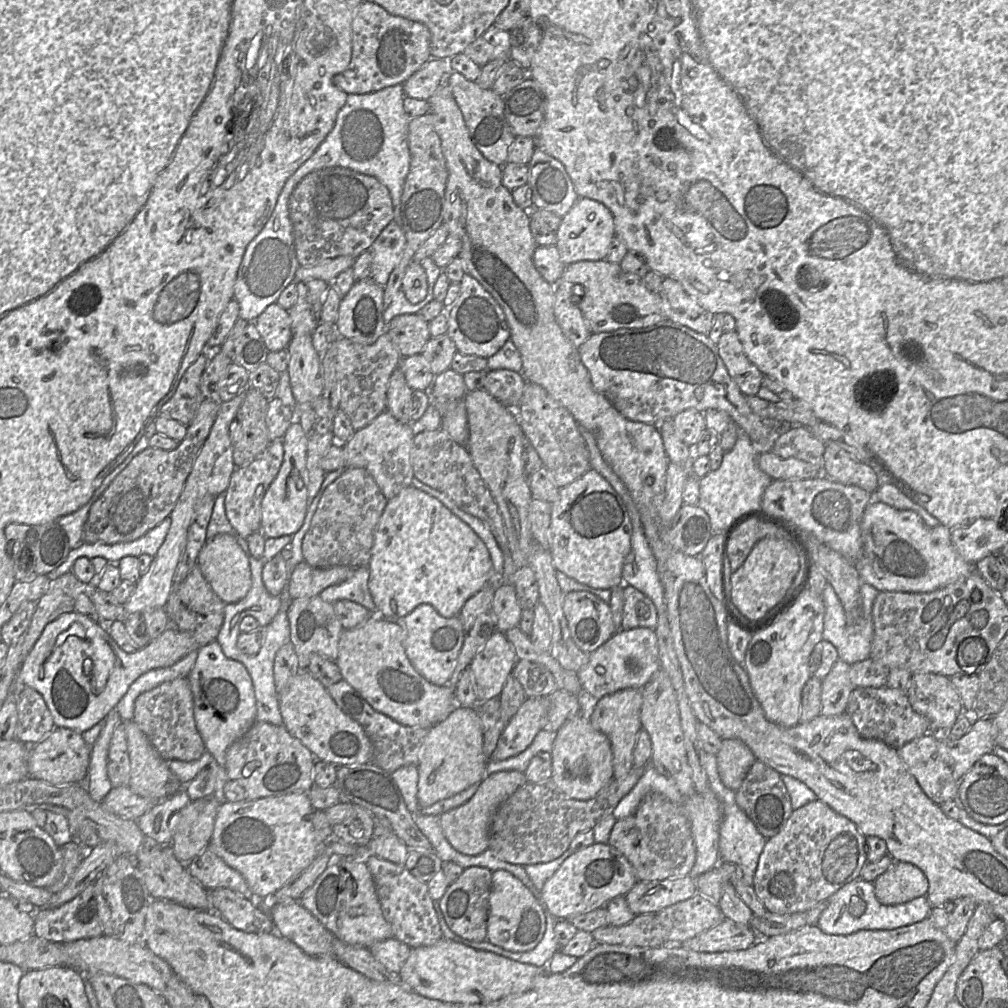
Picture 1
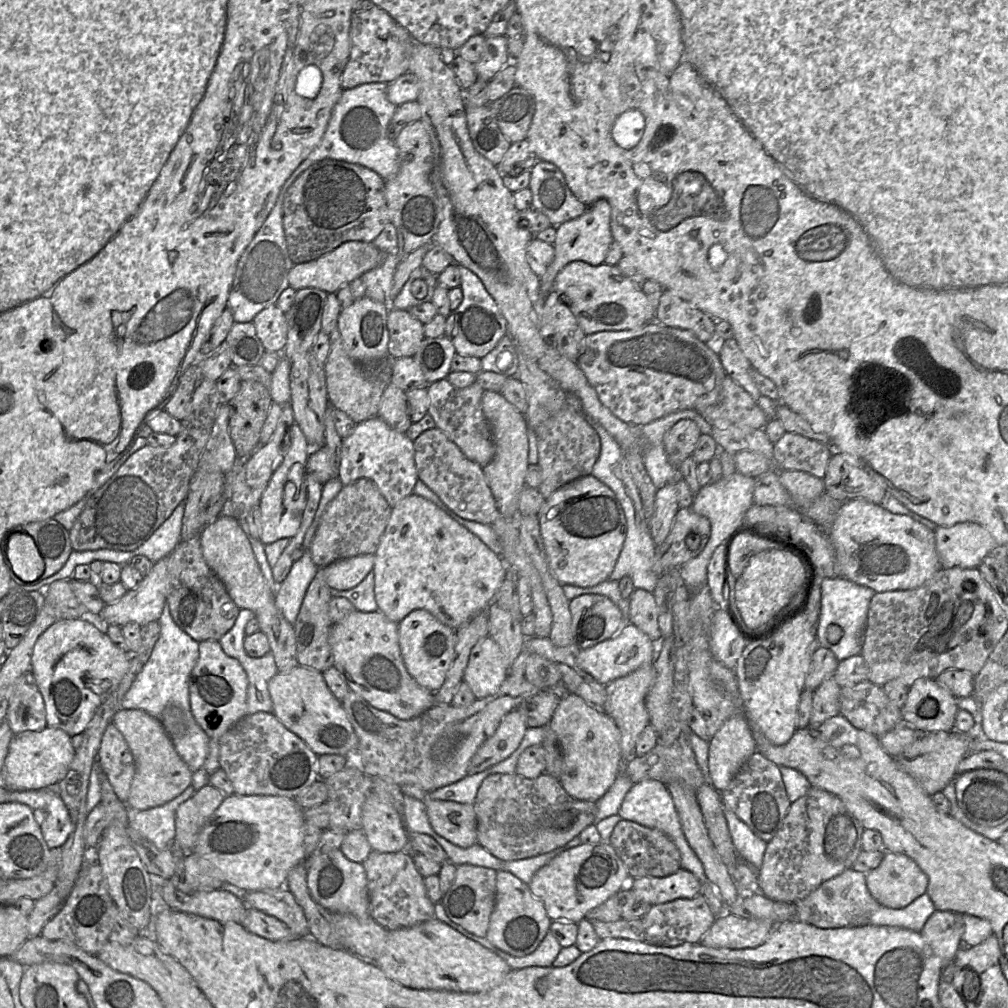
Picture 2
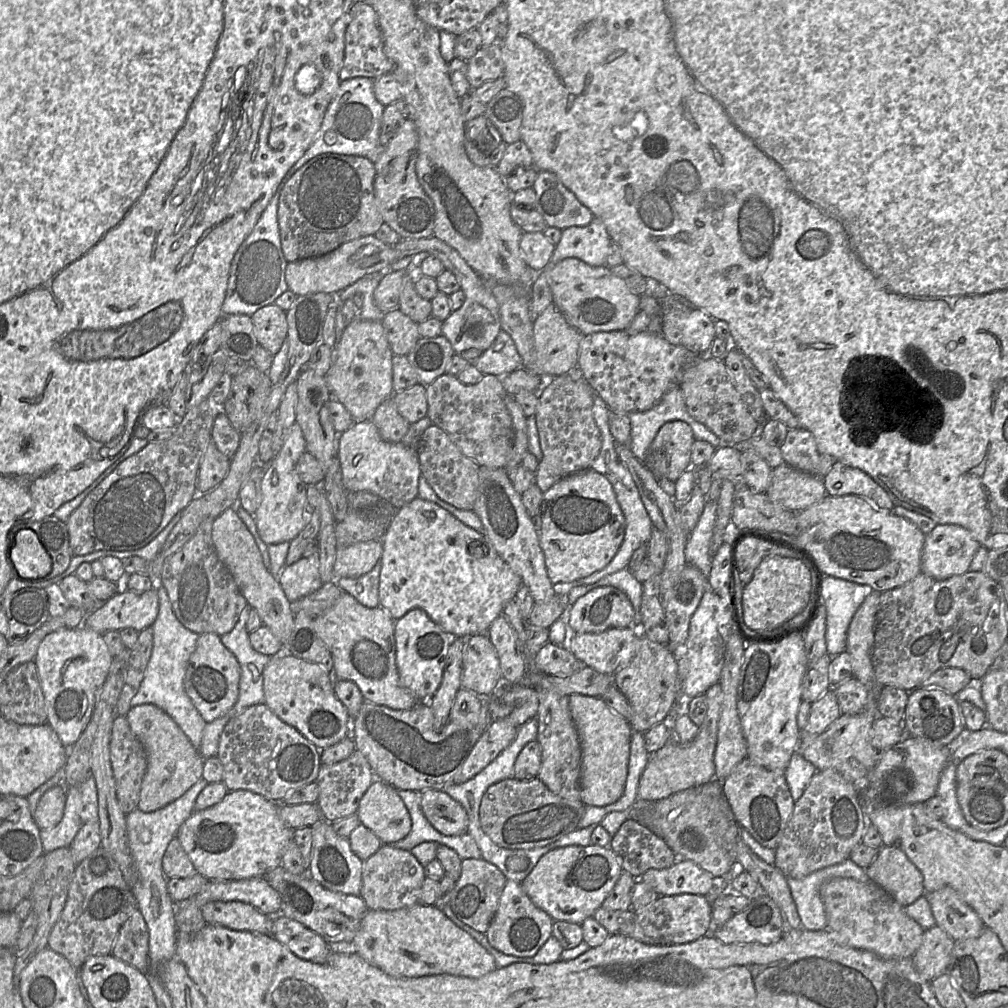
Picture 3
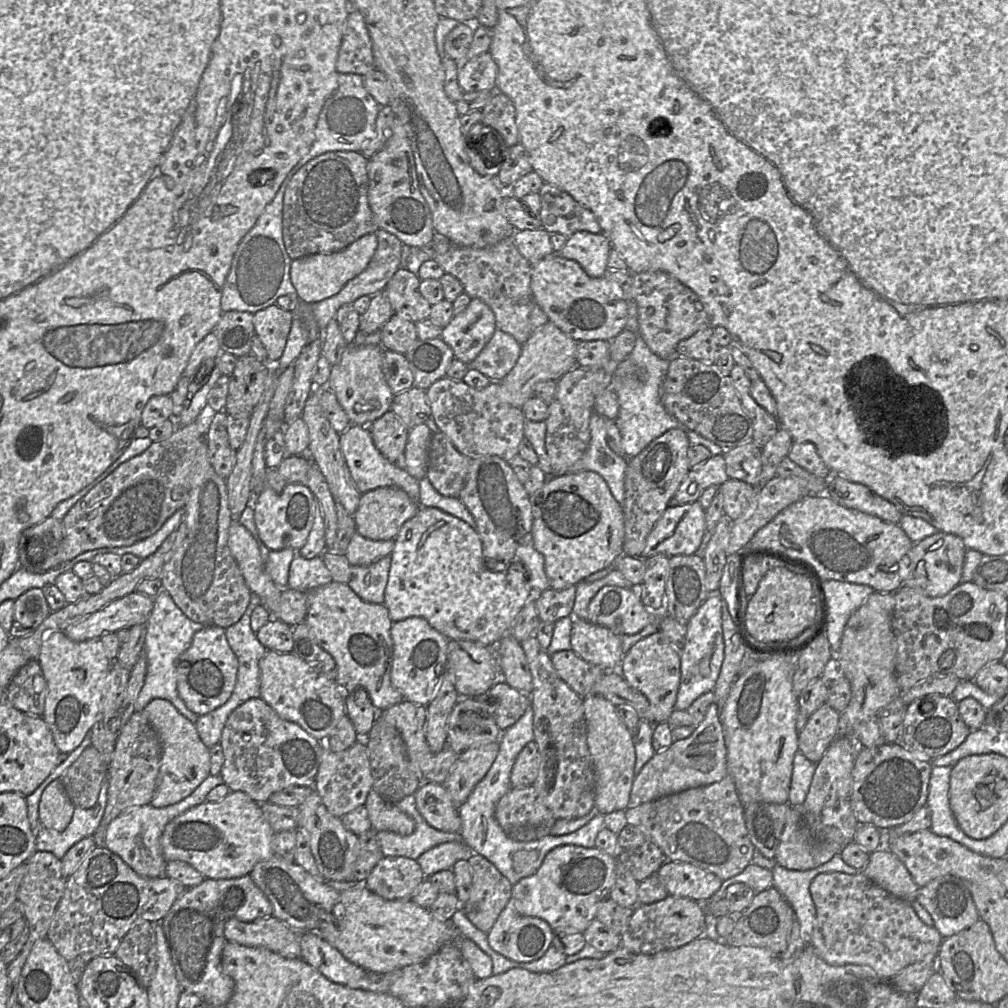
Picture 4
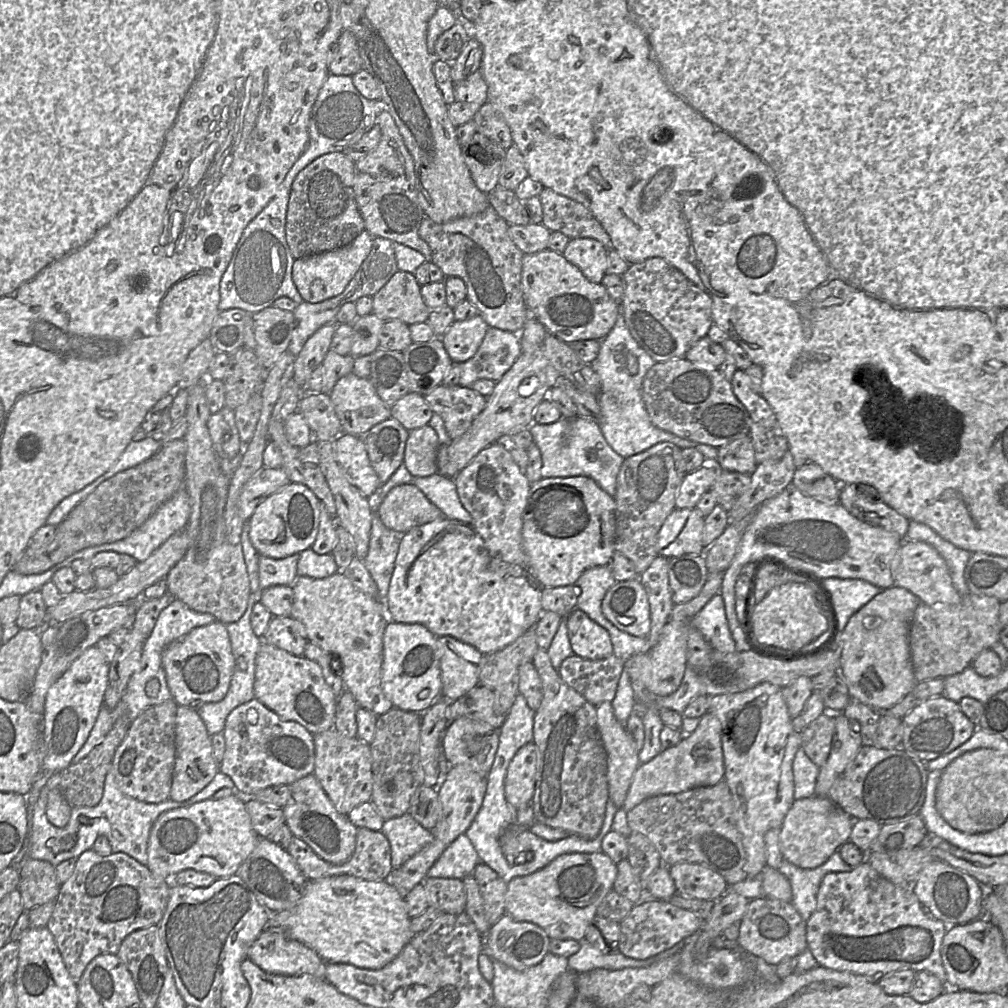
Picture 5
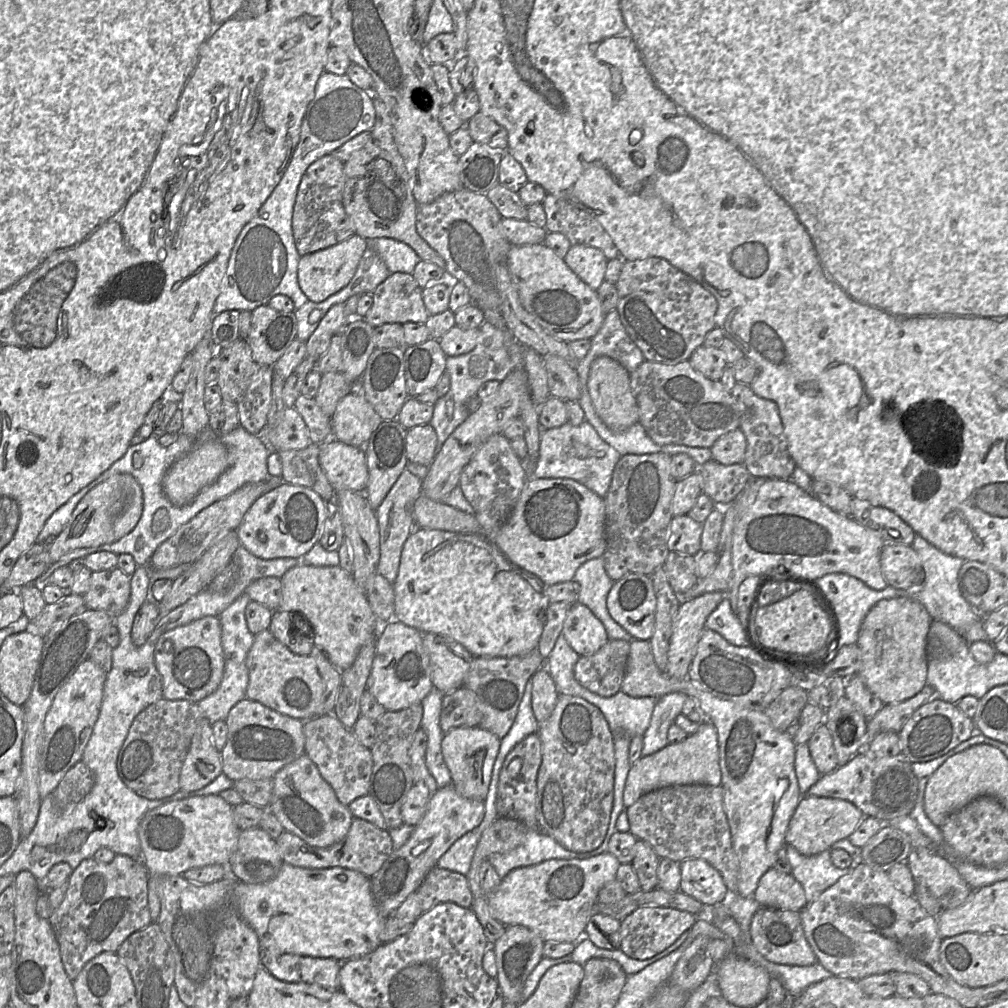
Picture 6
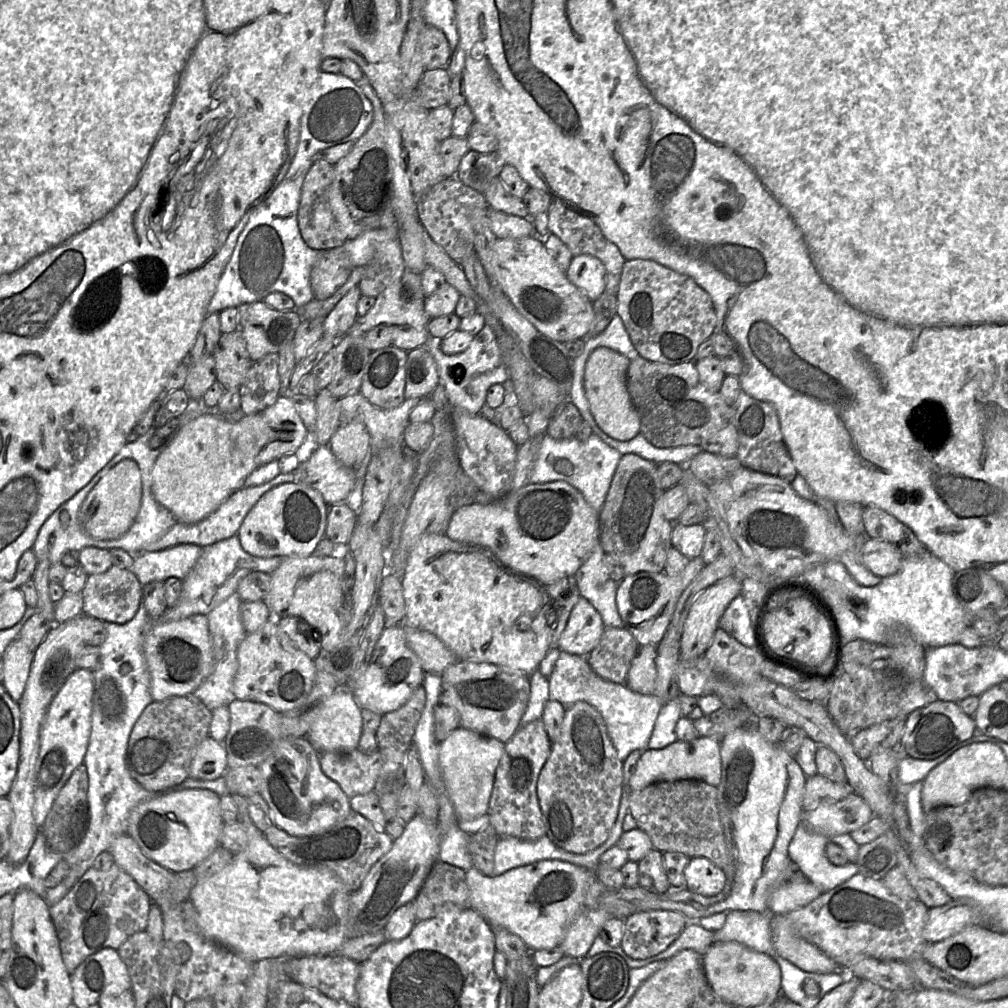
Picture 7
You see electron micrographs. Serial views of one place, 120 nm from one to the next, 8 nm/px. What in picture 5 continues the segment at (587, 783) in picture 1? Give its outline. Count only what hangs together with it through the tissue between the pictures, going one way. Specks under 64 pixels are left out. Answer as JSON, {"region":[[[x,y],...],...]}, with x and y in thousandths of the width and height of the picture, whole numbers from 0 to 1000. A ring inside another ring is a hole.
{"region":[[[606,696],[591,700],[592,720],[602,749],[604,794],[617,802],[630,765],[635,759],[633,745],[622,723],[610,711]]]}

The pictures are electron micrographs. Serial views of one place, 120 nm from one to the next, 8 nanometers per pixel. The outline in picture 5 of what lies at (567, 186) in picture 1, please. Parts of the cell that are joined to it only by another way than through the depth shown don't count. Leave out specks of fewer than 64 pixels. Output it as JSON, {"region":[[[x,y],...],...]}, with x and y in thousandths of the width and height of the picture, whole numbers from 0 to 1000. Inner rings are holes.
{"region":[[[541,186],[535,196],[539,210],[537,221],[547,230],[555,229],[564,237],[588,236],[602,247],[607,246],[605,234],[578,202]]]}

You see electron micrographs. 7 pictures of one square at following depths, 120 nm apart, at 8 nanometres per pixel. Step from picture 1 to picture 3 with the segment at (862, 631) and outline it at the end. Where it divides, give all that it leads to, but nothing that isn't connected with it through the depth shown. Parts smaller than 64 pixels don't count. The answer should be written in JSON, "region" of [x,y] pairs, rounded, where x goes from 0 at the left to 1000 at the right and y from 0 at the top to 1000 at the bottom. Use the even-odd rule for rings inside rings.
{"region":[[[817,570],[815,599],[819,605],[818,636],[823,651],[839,646],[843,617],[858,593],[866,586],[861,580]]]}

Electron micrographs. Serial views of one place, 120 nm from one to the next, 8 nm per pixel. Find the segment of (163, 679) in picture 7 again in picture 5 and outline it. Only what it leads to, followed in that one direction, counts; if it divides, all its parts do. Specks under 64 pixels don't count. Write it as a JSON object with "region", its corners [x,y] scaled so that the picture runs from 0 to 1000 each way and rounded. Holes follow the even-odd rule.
{"region":[[[213,615],[192,623],[163,645],[161,659],[168,685],[177,700],[195,705],[203,697],[217,696],[223,691],[232,667],[232,651],[224,620]]]}

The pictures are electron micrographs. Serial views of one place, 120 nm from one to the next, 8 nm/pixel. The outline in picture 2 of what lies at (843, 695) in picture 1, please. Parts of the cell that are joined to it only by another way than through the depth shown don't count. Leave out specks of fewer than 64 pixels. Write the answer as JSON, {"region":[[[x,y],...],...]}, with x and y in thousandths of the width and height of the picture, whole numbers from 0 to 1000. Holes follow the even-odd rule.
{"region":[[[826,671],[819,673],[807,688],[806,705],[802,721],[812,721],[833,708],[834,682]]]}

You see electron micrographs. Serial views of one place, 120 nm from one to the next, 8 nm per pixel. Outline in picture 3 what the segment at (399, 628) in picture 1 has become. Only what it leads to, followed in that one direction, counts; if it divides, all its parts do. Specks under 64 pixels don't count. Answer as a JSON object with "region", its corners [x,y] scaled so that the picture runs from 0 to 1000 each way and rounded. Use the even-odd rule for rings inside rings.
{"region":[[[340,587],[333,598],[320,609],[312,612],[313,624],[326,644],[330,658],[330,674],[346,675],[357,684],[361,695],[391,704],[404,704],[416,694],[396,676],[393,661],[391,618],[379,602],[365,603],[349,590]]]}

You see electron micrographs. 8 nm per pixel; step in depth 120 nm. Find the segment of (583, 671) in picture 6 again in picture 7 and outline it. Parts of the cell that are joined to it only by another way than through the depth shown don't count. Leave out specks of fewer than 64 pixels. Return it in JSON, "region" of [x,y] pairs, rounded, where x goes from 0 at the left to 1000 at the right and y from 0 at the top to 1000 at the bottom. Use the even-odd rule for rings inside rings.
{"region":[[[600,622],[593,640],[582,650],[581,655],[597,674],[620,679],[634,642],[621,622]]]}

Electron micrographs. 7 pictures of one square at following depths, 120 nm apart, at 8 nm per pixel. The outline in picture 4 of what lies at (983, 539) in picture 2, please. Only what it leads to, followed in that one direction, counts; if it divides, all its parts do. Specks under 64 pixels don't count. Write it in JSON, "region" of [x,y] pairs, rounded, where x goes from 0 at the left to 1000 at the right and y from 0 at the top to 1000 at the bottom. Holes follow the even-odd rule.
{"region":[[[934,527],[907,539],[901,549],[902,569],[896,581],[908,583],[923,592],[938,590],[953,578],[958,547],[952,533]]]}

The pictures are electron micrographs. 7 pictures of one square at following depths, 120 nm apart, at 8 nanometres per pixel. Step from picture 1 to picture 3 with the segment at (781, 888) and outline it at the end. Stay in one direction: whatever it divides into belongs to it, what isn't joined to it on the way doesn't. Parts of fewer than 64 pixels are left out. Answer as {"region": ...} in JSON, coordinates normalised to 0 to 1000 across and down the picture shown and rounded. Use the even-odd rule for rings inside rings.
{"region":[[[826,763],[810,765],[798,787],[788,798],[785,811],[769,842],[768,859],[780,871],[796,872],[811,863],[832,857],[841,852],[846,841],[855,835],[860,819],[854,790],[847,779]]]}

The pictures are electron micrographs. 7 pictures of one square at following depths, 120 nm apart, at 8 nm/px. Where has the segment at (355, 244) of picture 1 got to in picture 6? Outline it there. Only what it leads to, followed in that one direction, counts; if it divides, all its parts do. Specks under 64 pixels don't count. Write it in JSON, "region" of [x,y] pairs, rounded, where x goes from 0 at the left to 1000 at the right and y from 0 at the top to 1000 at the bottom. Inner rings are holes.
{"region":[[[324,153],[312,160],[296,185],[290,212],[290,230],[298,254],[333,243],[352,232],[340,203],[341,161]]]}

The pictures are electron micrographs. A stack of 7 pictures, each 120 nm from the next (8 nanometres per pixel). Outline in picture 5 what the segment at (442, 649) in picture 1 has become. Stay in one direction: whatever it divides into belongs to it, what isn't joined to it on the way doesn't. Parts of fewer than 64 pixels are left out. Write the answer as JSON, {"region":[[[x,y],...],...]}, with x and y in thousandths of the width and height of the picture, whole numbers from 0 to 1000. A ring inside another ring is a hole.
{"region":[[[387,615],[380,630],[379,685],[392,702],[422,706],[438,690],[437,650],[434,632],[421,620]]]}

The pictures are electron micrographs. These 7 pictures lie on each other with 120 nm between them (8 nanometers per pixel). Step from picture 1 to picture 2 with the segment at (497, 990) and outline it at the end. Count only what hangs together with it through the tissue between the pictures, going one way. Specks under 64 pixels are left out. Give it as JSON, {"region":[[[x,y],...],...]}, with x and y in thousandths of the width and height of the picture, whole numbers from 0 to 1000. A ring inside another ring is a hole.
{"region":[[[434,911],[409,920],[386,923],[380,943],[372,956],[389,972],[414,982],[438,982],[457,985],[482,984],[495,977],[507,960],[495,948],[461,930]]]}

